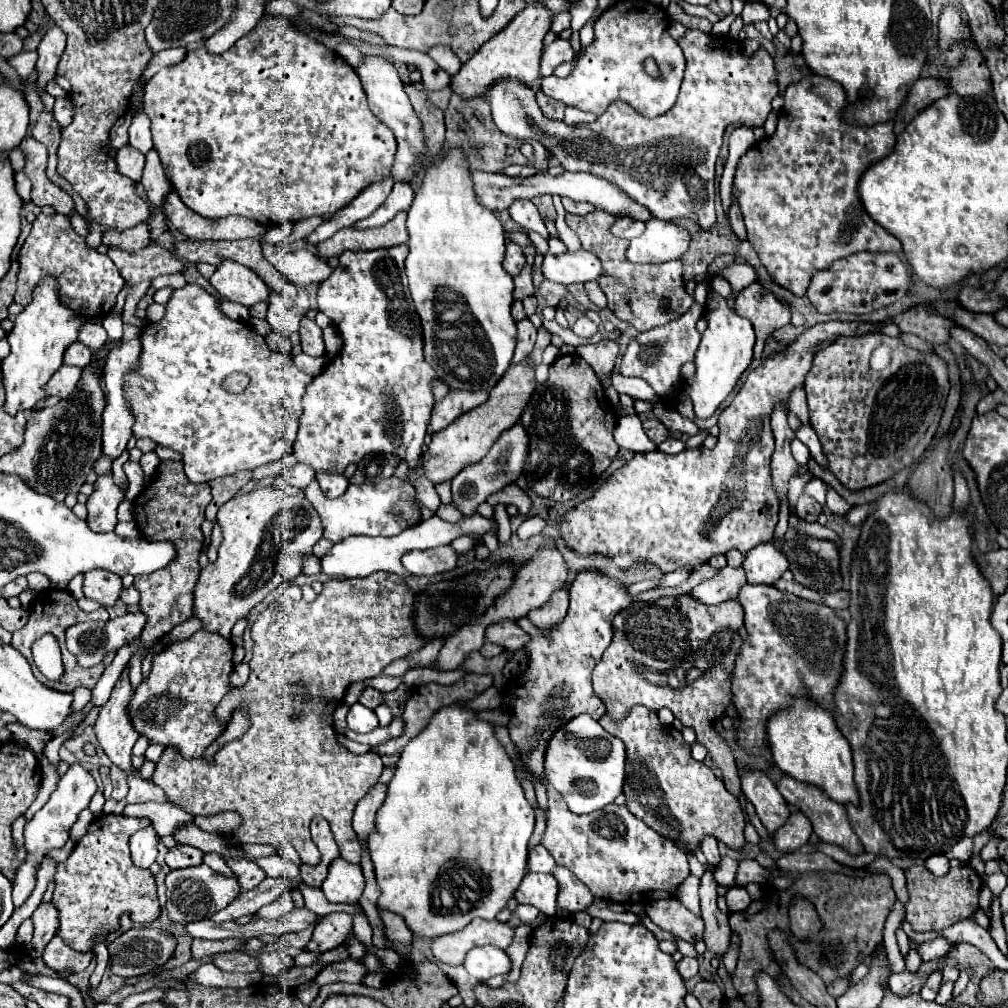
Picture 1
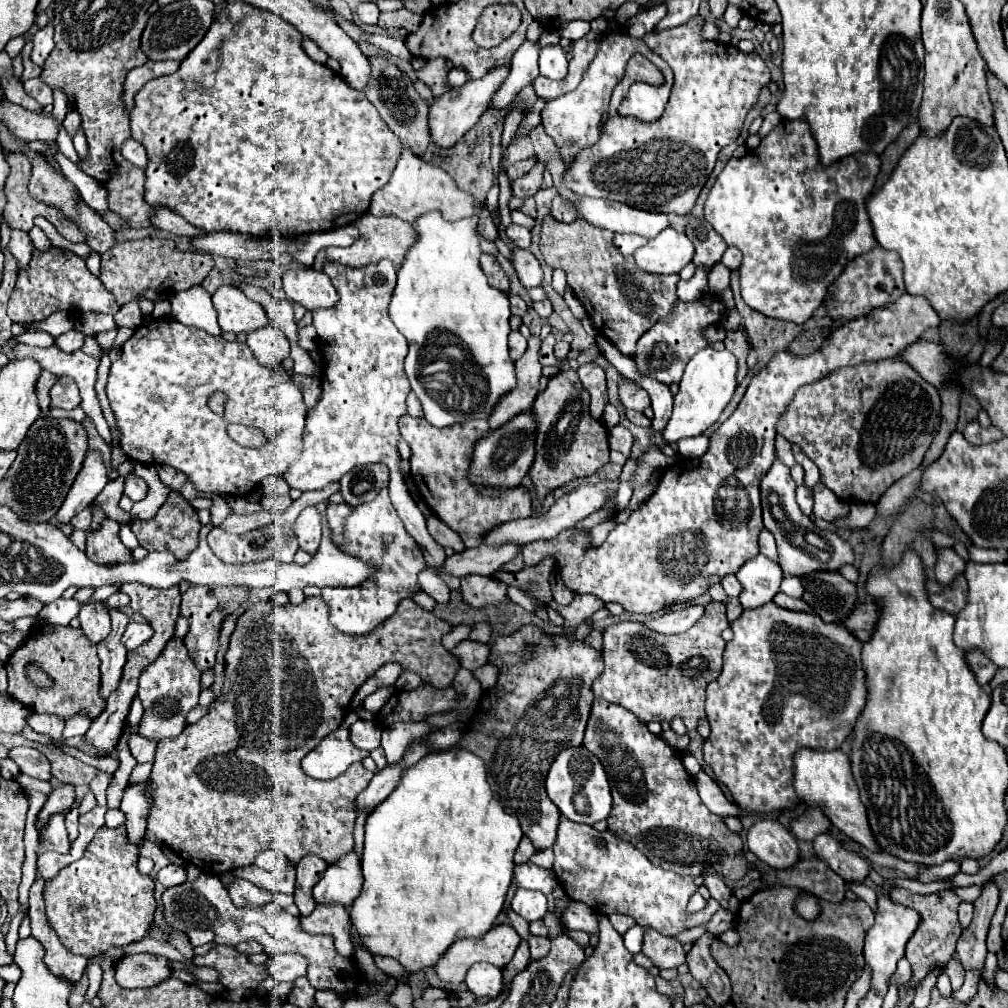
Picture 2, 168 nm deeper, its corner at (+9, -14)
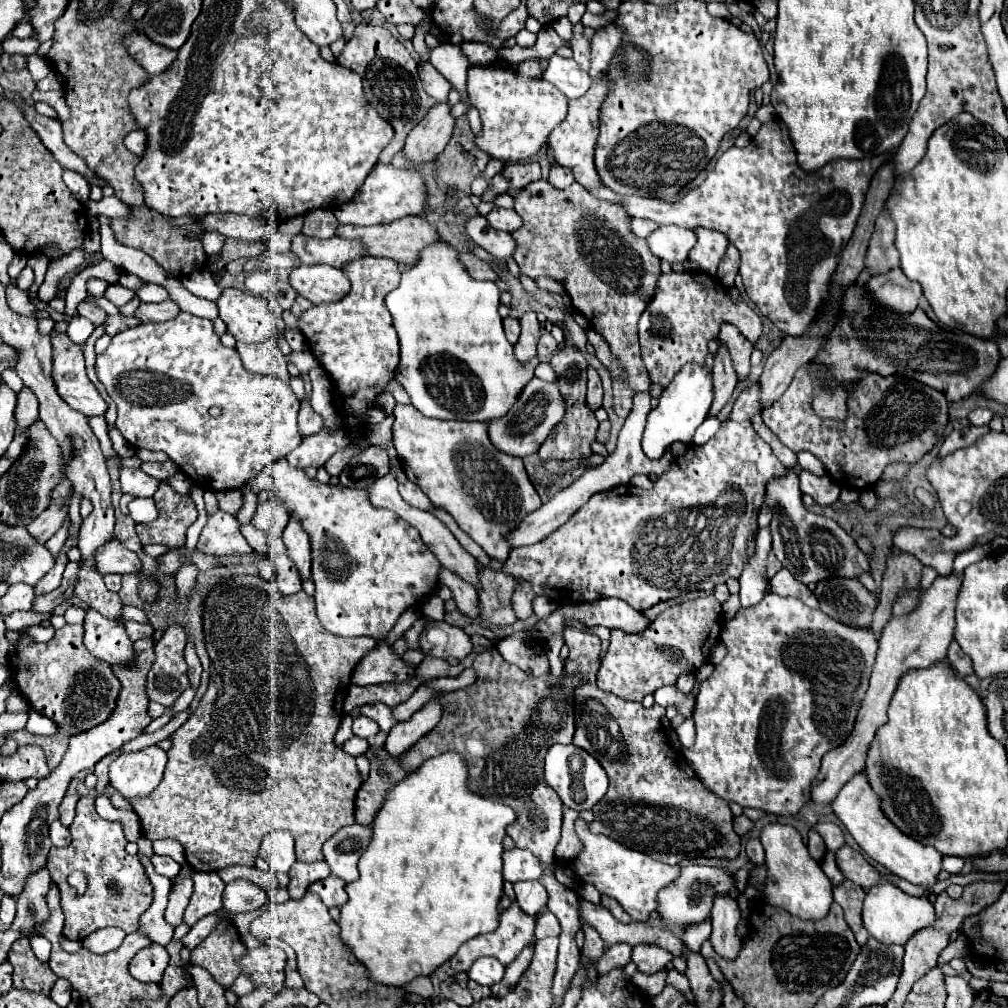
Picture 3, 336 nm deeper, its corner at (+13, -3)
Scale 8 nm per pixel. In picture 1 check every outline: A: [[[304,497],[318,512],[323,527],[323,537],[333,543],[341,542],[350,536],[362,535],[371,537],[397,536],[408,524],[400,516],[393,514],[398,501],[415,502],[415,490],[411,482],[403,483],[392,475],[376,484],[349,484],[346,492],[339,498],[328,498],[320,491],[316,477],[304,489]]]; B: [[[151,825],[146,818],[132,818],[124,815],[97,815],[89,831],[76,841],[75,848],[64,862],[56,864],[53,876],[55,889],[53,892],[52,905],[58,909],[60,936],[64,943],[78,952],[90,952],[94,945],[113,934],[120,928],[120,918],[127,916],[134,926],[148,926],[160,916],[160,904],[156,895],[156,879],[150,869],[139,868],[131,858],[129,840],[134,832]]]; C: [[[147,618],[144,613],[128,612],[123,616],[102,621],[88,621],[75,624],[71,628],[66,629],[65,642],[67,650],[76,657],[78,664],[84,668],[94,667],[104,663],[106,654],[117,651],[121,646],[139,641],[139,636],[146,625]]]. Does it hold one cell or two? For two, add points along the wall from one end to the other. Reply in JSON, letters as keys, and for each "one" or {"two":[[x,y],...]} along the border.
{"A":"one","B":"one","C":"one"}

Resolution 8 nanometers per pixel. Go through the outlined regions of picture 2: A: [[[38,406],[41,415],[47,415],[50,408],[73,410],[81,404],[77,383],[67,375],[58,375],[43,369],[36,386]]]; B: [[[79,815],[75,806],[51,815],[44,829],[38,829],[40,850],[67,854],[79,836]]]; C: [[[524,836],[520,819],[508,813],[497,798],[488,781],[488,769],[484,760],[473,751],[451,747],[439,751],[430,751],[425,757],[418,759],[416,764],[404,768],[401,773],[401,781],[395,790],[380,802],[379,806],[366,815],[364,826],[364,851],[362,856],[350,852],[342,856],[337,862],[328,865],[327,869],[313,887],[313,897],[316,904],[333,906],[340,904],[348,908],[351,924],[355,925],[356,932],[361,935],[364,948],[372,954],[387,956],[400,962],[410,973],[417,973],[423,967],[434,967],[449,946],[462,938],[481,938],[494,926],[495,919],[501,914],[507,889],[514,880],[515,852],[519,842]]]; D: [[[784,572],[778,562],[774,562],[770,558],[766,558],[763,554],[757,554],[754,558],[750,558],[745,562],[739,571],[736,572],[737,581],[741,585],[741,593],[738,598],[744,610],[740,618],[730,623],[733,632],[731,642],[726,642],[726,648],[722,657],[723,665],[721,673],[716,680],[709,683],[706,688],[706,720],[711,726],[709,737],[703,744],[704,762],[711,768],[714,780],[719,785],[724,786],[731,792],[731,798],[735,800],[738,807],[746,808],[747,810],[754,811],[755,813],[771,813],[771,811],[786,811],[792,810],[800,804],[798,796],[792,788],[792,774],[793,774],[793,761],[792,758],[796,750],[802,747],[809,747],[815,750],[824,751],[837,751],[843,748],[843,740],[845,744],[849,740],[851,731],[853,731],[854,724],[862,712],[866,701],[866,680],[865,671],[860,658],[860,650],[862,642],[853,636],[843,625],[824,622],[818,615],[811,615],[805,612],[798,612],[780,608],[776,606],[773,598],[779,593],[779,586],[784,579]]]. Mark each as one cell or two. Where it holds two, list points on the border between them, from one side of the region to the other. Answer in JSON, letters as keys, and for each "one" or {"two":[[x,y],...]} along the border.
{"A":{"two":[[60,375],[49,391],[50,407]]},"B":{"two":[[68,810],[64,816],[64,823],[68,838],[72,842]]},"C":{"two":[[360,857],[359,863],[363,883],[357,897],[348,908]]},"D":{"two":[[771,601],[769,600],[757,607],[744,609]]}}

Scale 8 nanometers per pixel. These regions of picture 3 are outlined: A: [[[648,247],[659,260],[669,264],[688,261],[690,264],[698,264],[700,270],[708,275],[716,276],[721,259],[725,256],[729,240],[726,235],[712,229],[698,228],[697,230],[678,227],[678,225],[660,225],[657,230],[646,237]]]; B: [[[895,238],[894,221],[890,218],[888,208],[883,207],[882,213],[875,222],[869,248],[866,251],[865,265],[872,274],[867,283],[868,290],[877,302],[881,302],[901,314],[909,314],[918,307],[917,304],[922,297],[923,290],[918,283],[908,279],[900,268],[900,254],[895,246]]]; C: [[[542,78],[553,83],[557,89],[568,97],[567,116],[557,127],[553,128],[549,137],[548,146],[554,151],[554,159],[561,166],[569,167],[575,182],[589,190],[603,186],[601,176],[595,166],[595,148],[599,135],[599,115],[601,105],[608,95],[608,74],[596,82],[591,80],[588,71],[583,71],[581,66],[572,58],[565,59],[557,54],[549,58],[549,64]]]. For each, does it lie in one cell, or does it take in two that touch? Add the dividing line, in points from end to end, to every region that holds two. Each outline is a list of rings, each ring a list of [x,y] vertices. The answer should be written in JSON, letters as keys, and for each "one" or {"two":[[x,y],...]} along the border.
{"A":{"two":[[696,230],[696,241],[687,255],[687,260]]},"B":{"two":[[899,266],[885,271],[872,275]]},"C":{"two":[[593,81],[582,95],[568,100]]}}

